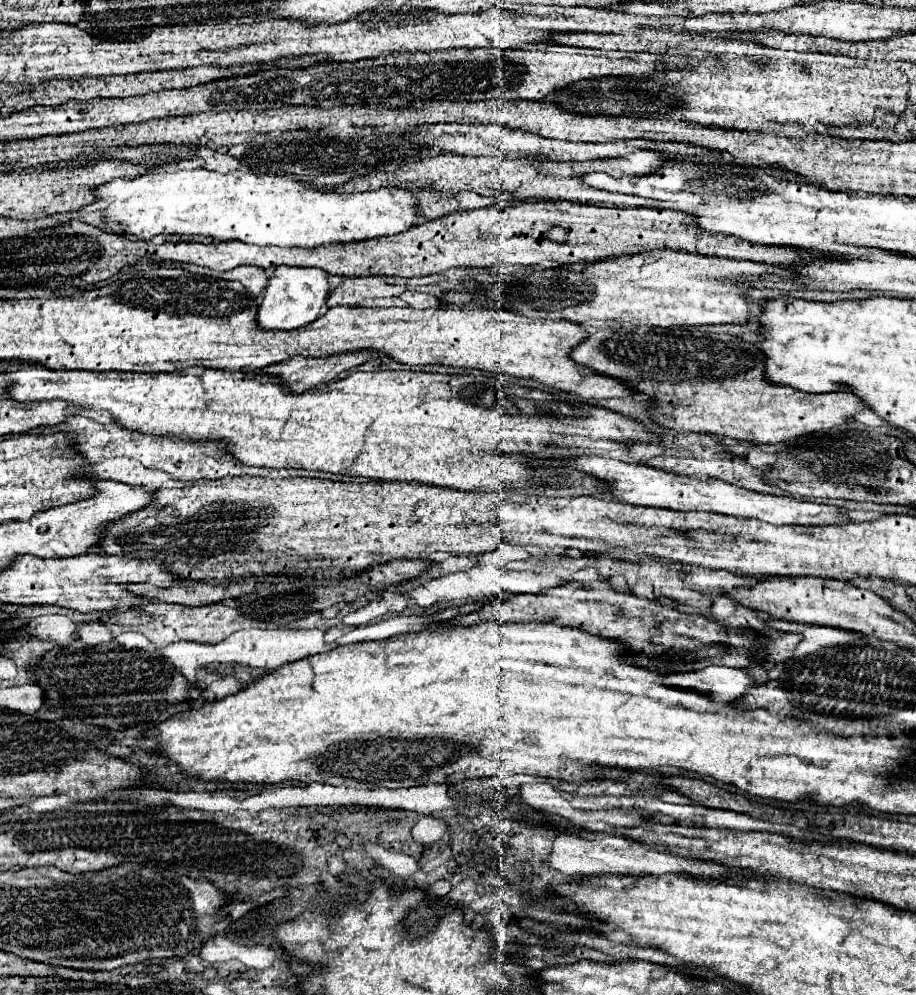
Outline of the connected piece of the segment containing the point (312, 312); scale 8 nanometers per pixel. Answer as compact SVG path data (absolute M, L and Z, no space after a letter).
M287 266L275 268L273 274L275 276L269 278L269 284L265 288L265 296L257 312L257 322L267 330L295 330L313 322L319 316L331 292L327 282L329 274L321 268L287 268Z

